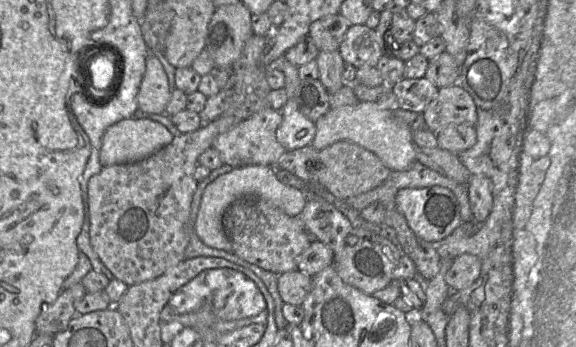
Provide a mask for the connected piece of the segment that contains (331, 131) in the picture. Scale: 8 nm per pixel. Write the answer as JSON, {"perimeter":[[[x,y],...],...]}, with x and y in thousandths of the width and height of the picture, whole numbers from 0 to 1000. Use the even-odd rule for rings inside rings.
{"perimeter":[[[622,294],[573,314],[547,360],[549,386],[540,421],[550,432],[589,406],[611,409],[649,441],[679,493],[707,490],[722,464],[714,363],[689,346],[681,320],[658,311],[653,294]]]}

